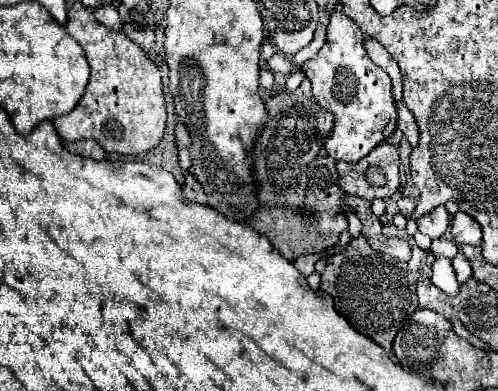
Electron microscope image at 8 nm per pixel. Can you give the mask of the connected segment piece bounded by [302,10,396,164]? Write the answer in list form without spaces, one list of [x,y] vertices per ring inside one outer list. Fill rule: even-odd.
[[[340,10],[330,16],[326,44],[314,58],[302,64],[302,72],[312,82],[318,104],[336,116],[334,130],[324,142],[330,158],[354,164],[396,130],[396,104],[390,90],[390,76],[368,58],[362,30]]]

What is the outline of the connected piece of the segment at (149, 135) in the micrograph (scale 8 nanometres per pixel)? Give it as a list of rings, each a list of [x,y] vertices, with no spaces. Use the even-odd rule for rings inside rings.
[[[74,2],[72,8],[68,10],[68,24],[66,24],[68,34],[84,48],[88,64],[90,64],[90,82],[86,86],[86,92],[78,106],[66,114],[58,116],[52,120],[58,136],[68,142],[76,140],[96,140],[104,152],[116,152],[116,154],[142,154],[148,152],[150,148],[158,146],[164,134],[164,124],[166,124],[166,102],[164,102],[164,92],[162,92],[162,80],[160,80],[160,70],[156,64],[148,58],[148,54],[134,44],[130,38],[126,38],[122,32],[114,32],[106,26],[102,26],[90,8],[86,8],[82,2]]]

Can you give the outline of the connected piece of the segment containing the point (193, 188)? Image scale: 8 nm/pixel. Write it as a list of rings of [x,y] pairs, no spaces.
[[[184,172],[182,192],[184,192],[184,198],[186,198],[186,200],[198,202],[198,204],[204,204],[204,202],[206,202],[206,194],[202,192],[202,186],[198,184],[198,180],[194,180],[194,176],[192,176],[190,172]]]

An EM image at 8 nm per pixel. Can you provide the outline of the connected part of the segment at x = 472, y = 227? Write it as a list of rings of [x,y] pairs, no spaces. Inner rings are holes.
[[[458,212],[452,218],[452,238],[458,246],[462,246],[462,244],[480,246],[482,244],[482,228],[478,228],[478,222],[472,216]]]

